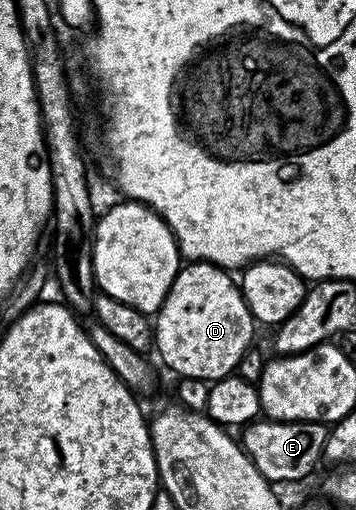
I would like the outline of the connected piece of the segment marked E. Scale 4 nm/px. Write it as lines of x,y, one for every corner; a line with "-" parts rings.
253,421
243,428
242,446
252,459
252,464
262,473
262,477
273,485
284,483
287,479
302,479
324,455
324,446
330,431
323,423
278,423
275,421

